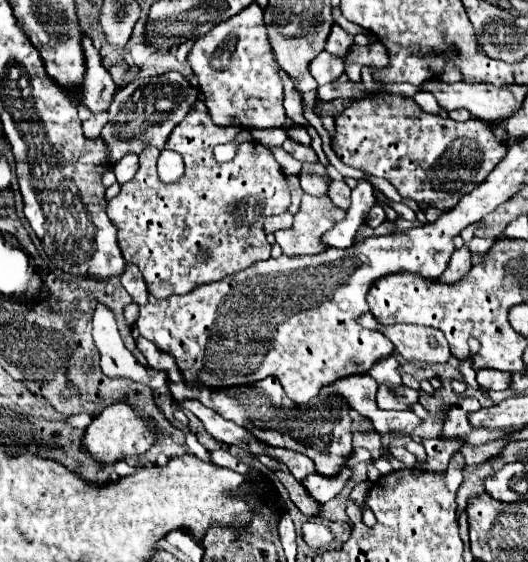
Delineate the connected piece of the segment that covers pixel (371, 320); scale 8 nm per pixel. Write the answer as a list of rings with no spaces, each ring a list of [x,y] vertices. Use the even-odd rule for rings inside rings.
[[[364,313],[358,317],[358,323],[366,329],[382,331],[388,339],[392,339],[396,351],[406,361],[420,361],[420,363],[446,363],[450,359],[450,347],[440,329],[422,327],[422,325],[382,325],[374,313]],[[428,337],[438,339],[438,347],[428,345]]]

